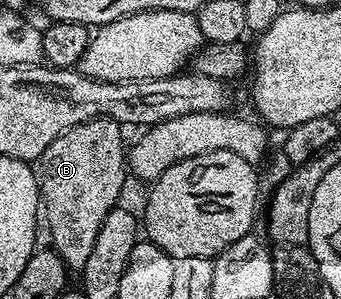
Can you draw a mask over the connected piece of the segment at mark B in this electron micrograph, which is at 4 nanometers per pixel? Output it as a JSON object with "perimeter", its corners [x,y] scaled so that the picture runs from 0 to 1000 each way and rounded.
{"perimeter":[[[299,395],[258,401],[249,415],[223,415],[199,428],[114,528],[114,625],[120,682],[126,686],[126,736],[144,746],[144,803],[152,839],[173,849],[194,900],[235,903],[255,890],[255,863],[267,863],[267,833],[279,823],[279,796],[290,789],[302,729],[331,696],[346,692],[355,639],[367,629],[372,592],[372,478],[355,458],[358,418],[334,401]]]}

